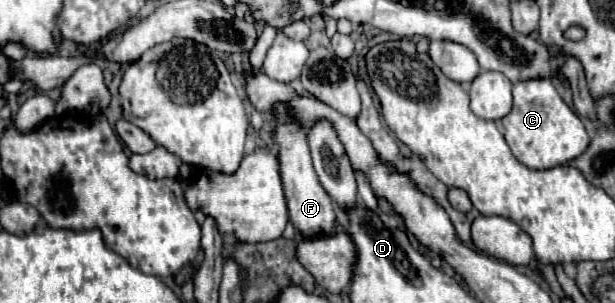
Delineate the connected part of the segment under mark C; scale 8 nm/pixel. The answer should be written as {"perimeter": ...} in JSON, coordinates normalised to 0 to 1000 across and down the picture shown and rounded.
{"perimeter":[[[859,264],[855,277],[839,277],[833,290],[833,310],[836,350],[813,403],[820,416],[820,449],[833,508],[852,548],[868,561],[901,554],[943,515],[956,488],[959,455],[950,409],[920,350],[894,264]]]}

